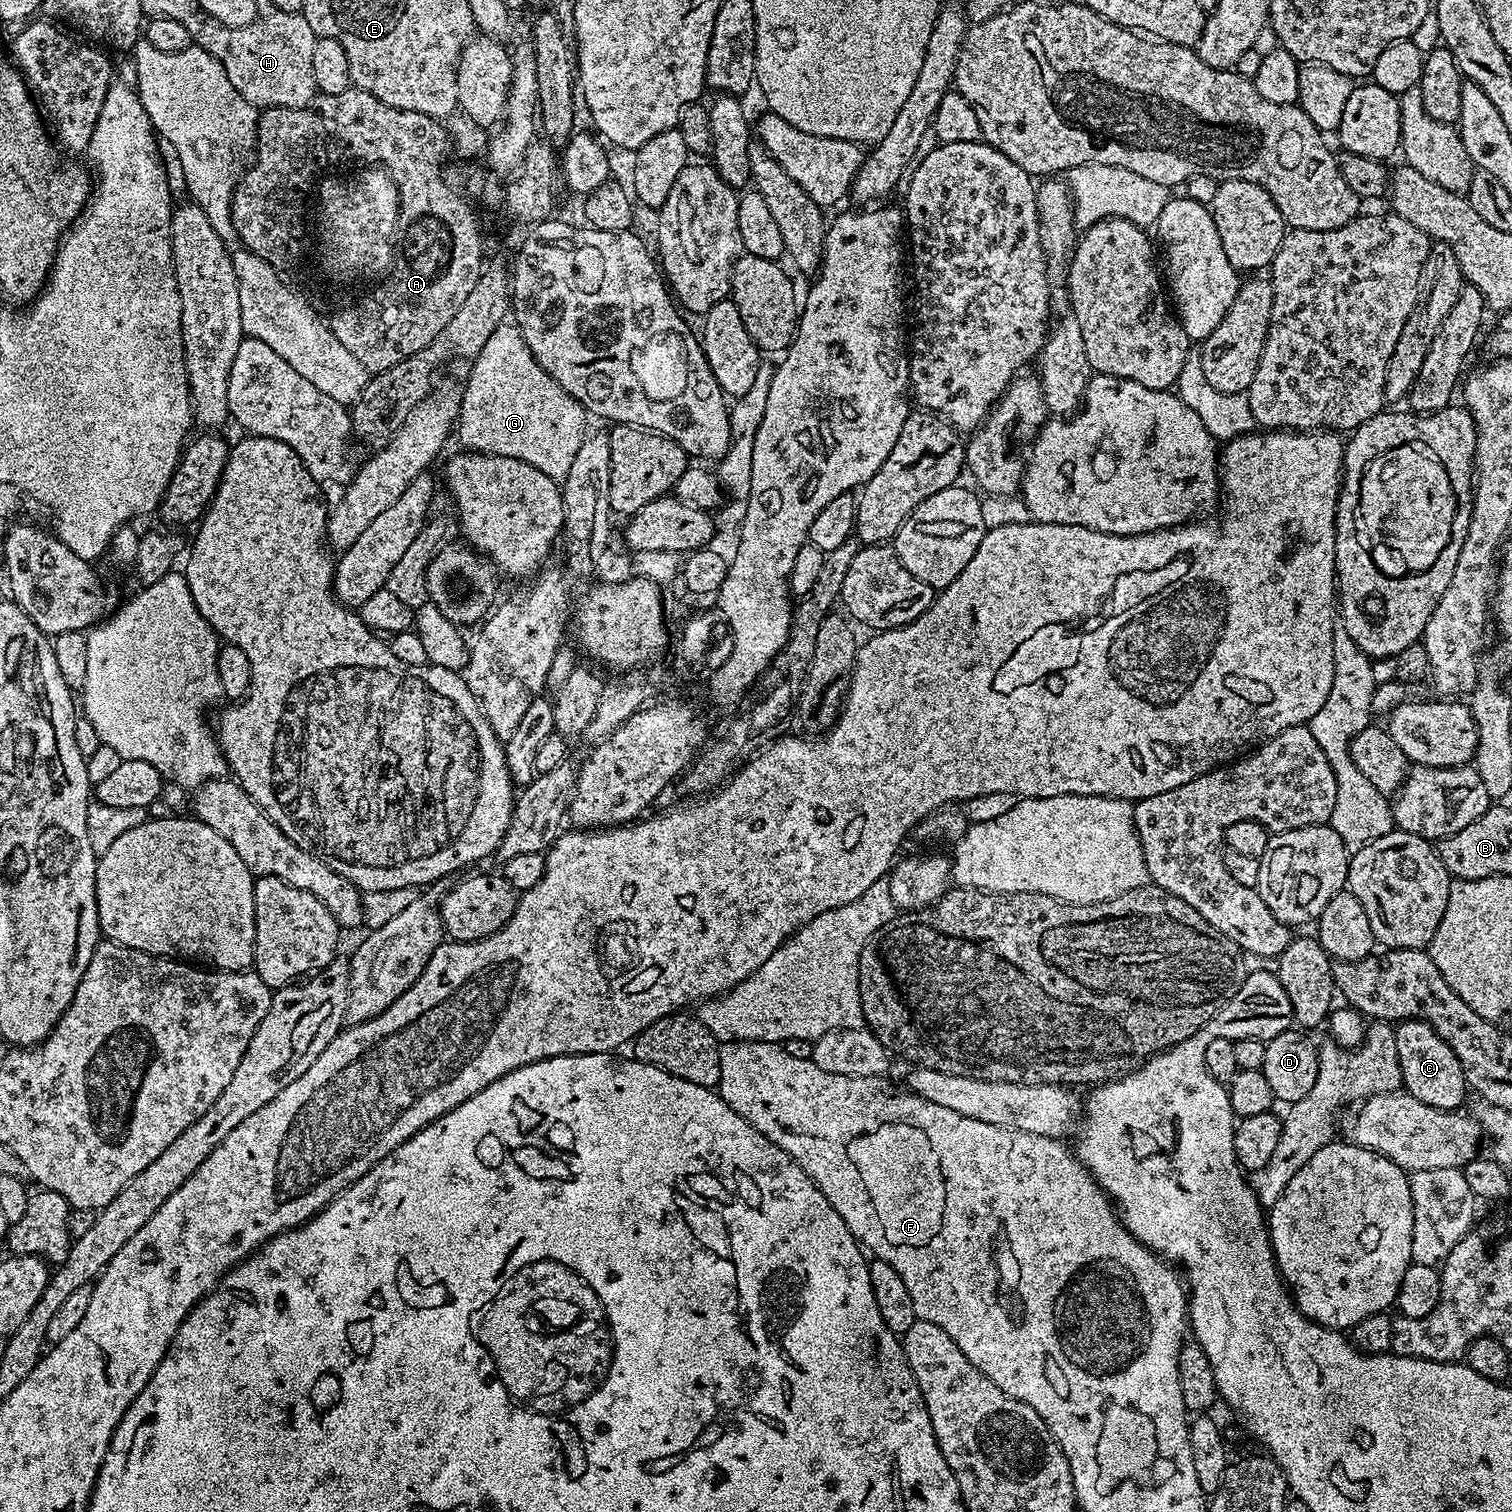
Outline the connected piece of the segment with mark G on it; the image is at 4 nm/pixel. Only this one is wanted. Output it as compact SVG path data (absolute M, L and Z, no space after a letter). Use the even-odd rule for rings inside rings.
M503 322L498 325L481 352L471 361L472 373L466 383L466 420L468 416L468 444L473 453L489 456L505 456L518 458L549 476L551 480L562 482L566 474L570 474L570 466L574 463L574 454L578 454L578 446L584 440L586 429L584 407L577 402L530 354L526 342L522 338L515 323Z

